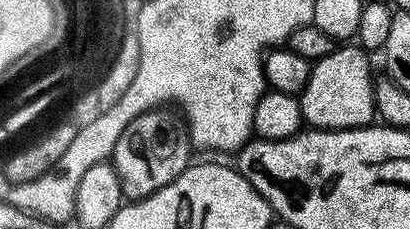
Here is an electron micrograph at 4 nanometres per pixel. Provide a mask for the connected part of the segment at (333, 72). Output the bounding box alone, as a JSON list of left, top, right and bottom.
[298,43,376,129]

